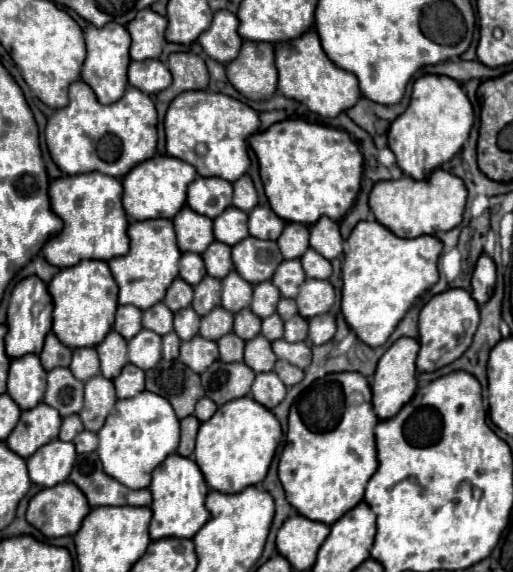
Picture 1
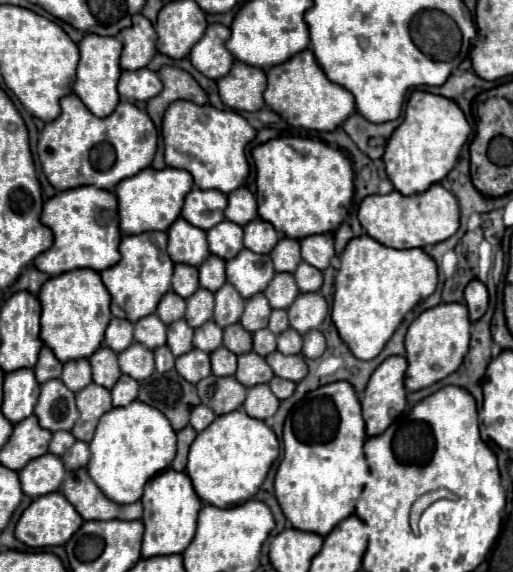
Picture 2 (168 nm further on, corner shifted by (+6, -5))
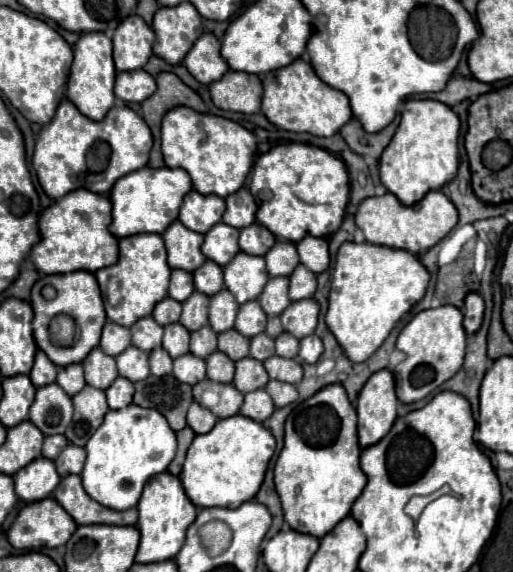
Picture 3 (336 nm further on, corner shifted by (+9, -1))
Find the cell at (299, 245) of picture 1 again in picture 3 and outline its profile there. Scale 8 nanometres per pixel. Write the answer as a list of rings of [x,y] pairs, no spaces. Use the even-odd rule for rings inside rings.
[[[277,241],[269,253],[265,255],[267,261],[267,271],[271,277],[289,277],[293,269],[299,265],[299,255],[295,249],[295,243],[289,241]]]

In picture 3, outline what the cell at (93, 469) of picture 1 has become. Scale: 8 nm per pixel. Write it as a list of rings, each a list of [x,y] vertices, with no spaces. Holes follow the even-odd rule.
[[[67,475],[61,479],[57,489],[53,491],[53,497],[61,503],[61,507],[75,519],[77,525],[93,525],[93,523],[105,523],[105,525],[135,525],[137,523],[137,509],[125,509],[115,511],[99,505],[95,499],[87,497],[87,491],[83,489],[79,475]]]

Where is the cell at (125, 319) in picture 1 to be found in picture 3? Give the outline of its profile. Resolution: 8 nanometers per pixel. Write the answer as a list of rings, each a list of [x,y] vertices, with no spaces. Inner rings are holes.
[[[107,321],[105,327],[103,327],[103,335],[101,335],[101,343],[99,347],[115,357],[119,355],[123,349],[127,349],[131,345],[131,331],[129,327],[123,327],[123,325],[115,325],[113,321]]]

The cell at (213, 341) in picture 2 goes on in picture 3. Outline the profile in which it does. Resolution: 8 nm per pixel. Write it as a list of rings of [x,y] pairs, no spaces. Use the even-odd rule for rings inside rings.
[[[205,325],[203,329],[197,329],[191,333],[191,353],[207,359],[213,351],[217,351],[217,333],[211,329],[211,325]]]

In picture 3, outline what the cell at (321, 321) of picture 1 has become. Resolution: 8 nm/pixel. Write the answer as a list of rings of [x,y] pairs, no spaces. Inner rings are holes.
[[[311,335],[311,337],[303,337],[301,339],[301,347],[299,347],[299,357],[305,361],[305,363],[317,363],[319,357],[323,353],[323,343],[317,335]]]

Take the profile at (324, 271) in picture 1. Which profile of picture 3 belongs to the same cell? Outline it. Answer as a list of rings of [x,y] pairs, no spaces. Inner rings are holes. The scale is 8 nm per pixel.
[[[299,263],[289,279],[291,279],[291,285],[289,285],[291,301],[299,301],[303,297],[313,297],[315,289],[317,289],[317,279],[315,279],[315,273],[311,273],[305,265]]]

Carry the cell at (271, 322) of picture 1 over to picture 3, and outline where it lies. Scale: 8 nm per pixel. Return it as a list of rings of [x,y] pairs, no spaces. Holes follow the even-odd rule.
[[[267,333],[255,335],[251,339],[251,357],[257,361],[265,361],[271,355],[275,355],[275,341],[267,337]]]

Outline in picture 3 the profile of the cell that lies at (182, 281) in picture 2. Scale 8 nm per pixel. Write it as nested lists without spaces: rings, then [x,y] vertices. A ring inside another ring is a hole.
[[[173,269],[171,271],[171,283],[169,283],[169,295],[183,303],[193,291],[195,291],[193,275],[183,271],[183,269]]]

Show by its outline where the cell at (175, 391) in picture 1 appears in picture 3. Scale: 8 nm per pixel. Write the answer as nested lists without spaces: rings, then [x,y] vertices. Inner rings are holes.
[[[173,375],[167,377],[147,377],[135,383],[135,399],[139,407],[157,409],[163,413],[173,431],[183,429],[185,415],[189,405],[193,403],[191,385],[177,381]]]

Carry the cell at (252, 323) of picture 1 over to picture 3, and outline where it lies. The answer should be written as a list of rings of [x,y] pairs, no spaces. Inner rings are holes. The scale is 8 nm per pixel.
[[[235,329],[223,331],[219,333],[219,351],[227,353],[233,361],[239,361],[249,355],[249,339]]]

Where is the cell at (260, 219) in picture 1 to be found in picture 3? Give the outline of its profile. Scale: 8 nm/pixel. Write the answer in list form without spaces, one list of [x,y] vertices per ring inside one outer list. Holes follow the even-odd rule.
[[[251,223],[241,229],[239,247],[249,255],[265,255],[275,245],[275,235],[261,223]]]

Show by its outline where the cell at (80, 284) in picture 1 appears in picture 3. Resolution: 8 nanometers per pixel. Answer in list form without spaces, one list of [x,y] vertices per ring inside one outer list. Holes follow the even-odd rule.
[[[75,271],[75,273],[63,273],[63,275],[43,275],[31,291],[31,305],[35,311],[35,319],[33,319],[33,337],[39,349],[43,349],[47,353],[47,357],[51,357],[51,361],[59,367],[63,365],[71,365],[71,363],[81,363],[91,349],[95,349],[99,345],[99,337],[101,337],[101,329],[107,321],[105,309],[103,309],[103,297],[99,291],[99,285],[95,281],[93,273],[87,271]],[[45,287],[53,287],[55,289],[55,297],[47,299],[43,295]],[[55,315],[69,315],[75,319],[75,323],[81,327],[81,337],[75,345],[71,347],[57,347],[51,343],[51,333],[49,333],[49,323]]]

